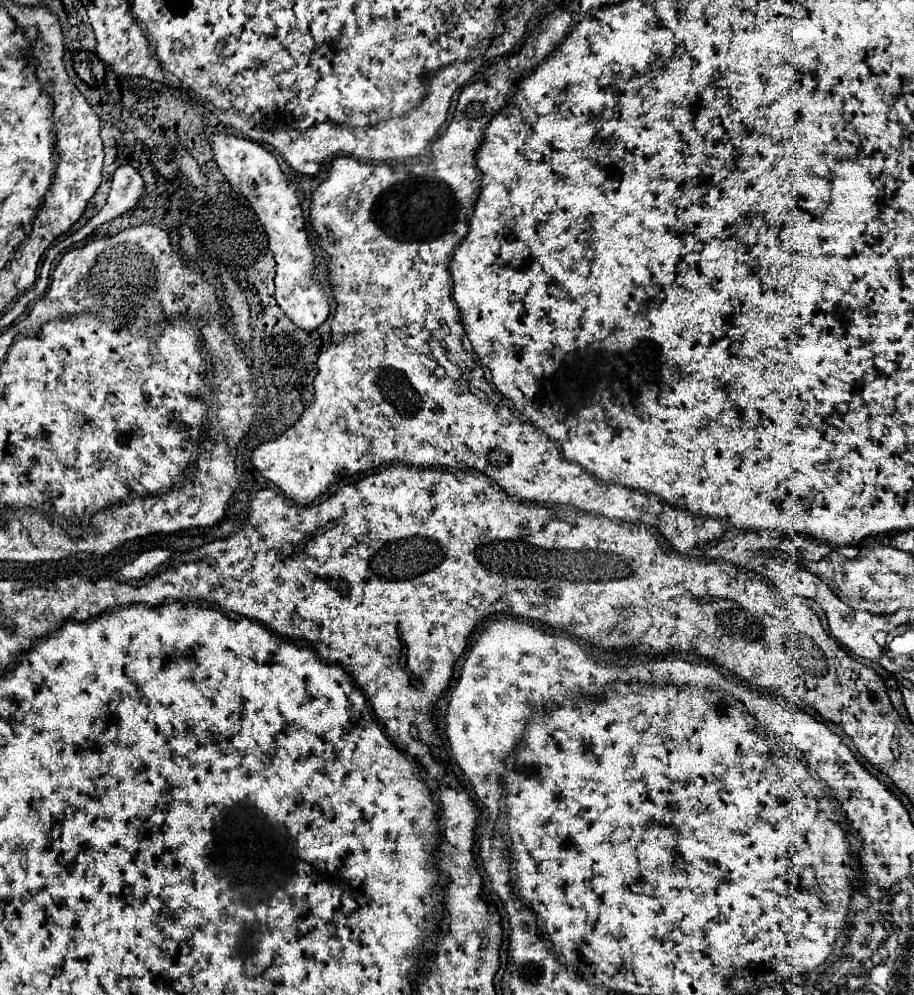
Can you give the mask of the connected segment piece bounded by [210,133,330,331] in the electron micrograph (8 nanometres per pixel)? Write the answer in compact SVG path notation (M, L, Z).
M236 135L210 137L214 161L234 191L240 191L254 207L266 235L268 247L276 259L276 301L292 323L304 331L314 331L330 315L330 299L320 279L316 279L316 251L306 235L306 221L298 195L290 191L288 179L282 173L276 157L258 143Z

